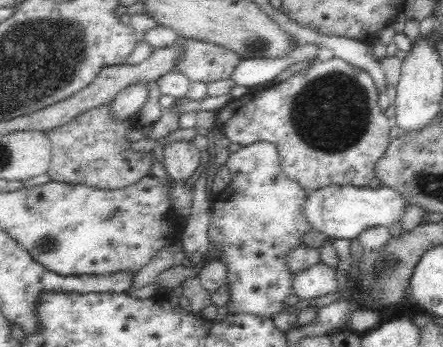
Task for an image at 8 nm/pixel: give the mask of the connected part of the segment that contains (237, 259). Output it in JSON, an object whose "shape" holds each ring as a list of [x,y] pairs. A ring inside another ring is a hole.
{"shape":[[[260,141],[241,146],[238,151],[230,153],[227,159],[229,185],[218,192],[212,202],[208,238],[211,246],[215,246],[216,259],[221,260],[227,268],[225,283],[231,295],[226,306],[231,314],[247,313],[272,319],[285,311],[285,299],[294,295],[293,279],[297,273],[286,266],[288,253],[305,246],[303,236],[315,230],[302,212],[306,190],[281,172],[279,161],[277,148],[269,142]]]}

